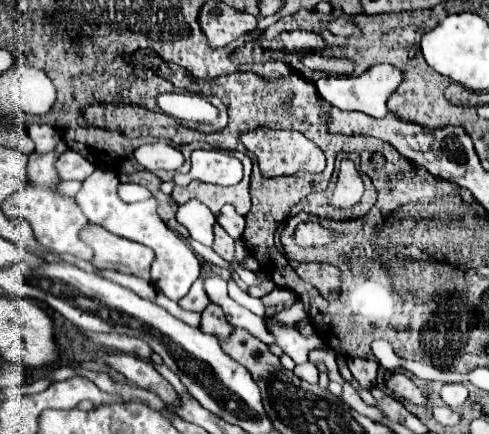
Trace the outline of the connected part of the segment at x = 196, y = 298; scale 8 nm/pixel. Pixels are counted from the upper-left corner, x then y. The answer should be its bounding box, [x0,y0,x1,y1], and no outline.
[179,276,209,314]

